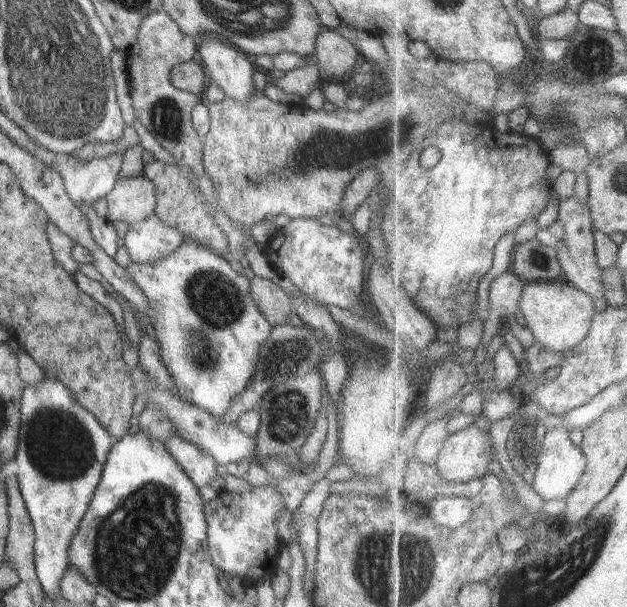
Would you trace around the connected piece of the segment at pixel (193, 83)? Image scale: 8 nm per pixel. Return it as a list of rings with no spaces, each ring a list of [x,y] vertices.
[[[194,59],[185,63],[174,65],[170,74],[170,81],[177,89],[203,96],[209,80],[202,62]]]

